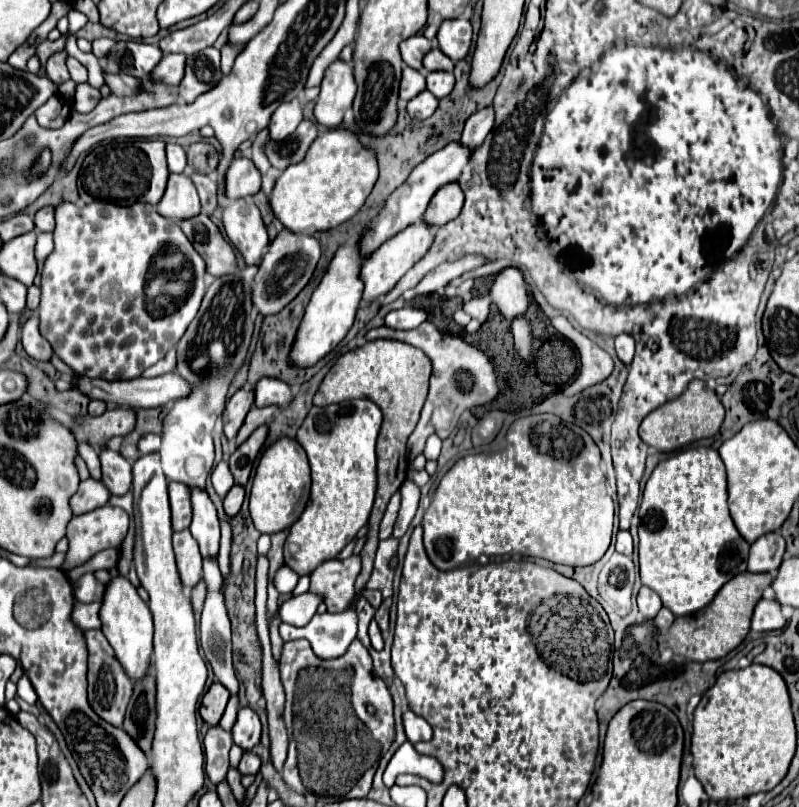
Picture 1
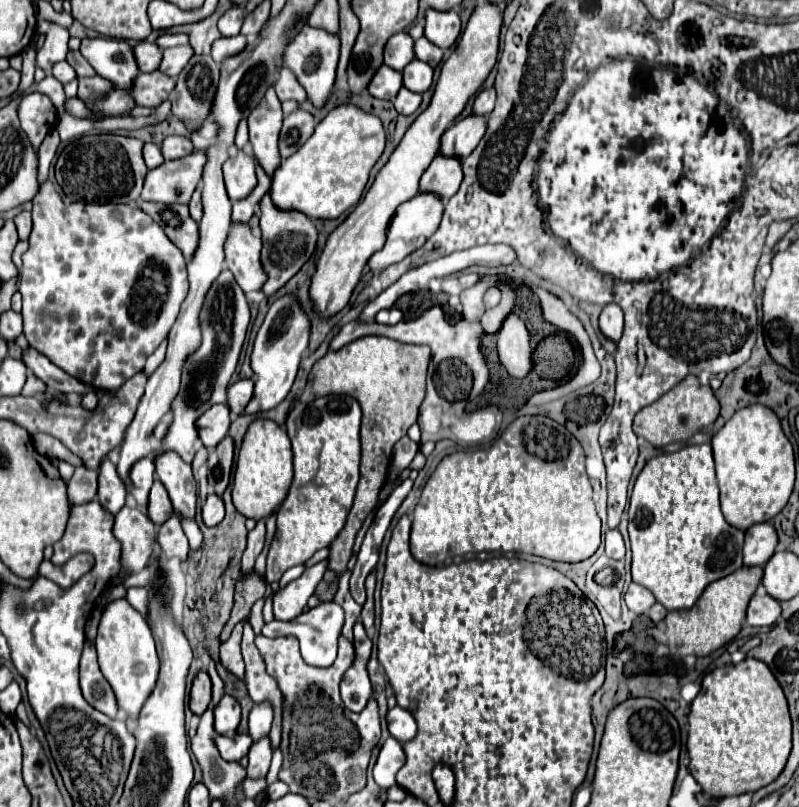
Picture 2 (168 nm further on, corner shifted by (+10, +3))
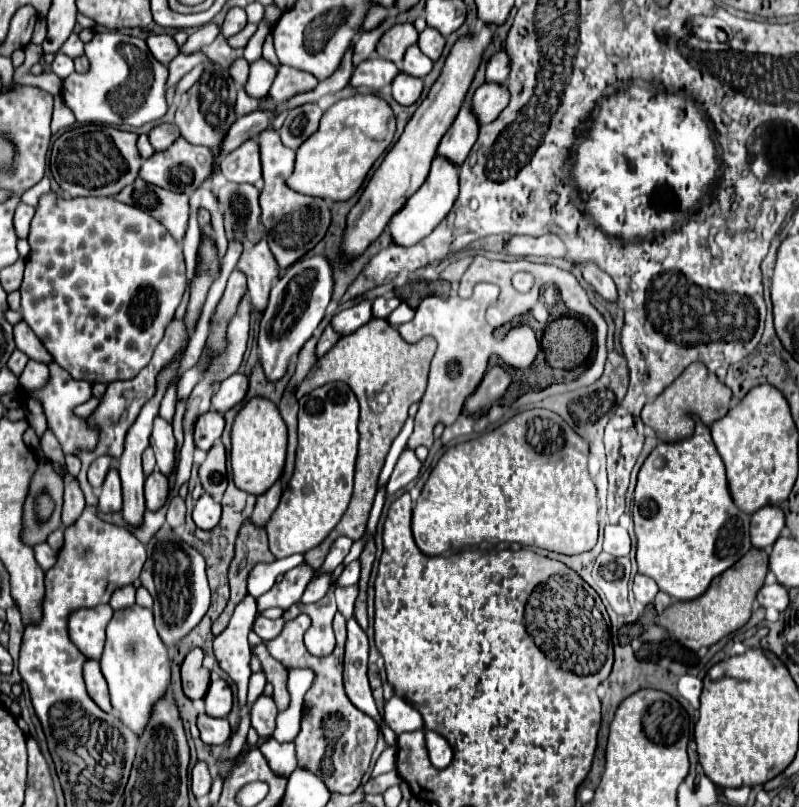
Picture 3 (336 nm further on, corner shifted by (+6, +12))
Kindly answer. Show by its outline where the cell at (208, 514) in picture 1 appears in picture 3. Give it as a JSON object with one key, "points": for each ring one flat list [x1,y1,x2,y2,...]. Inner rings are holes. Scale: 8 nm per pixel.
{"points":[[157,418,153,422,153,434,151,434,151,448,157,456,157,466,165,476,171,476,177,470,177,458,175,458,175,436,173,428,167,420]]}

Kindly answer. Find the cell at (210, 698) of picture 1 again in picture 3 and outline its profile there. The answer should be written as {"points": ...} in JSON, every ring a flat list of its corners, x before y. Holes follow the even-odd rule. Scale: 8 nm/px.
{"points":[[193,648,181,664,183,692,191,700,205,698,205,690,209,690,209,670,203,666,203,650]]}

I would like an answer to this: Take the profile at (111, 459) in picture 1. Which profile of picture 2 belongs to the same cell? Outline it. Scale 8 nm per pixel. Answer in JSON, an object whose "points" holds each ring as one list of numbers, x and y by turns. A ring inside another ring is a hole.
{"points":[[105,459,99,467,99,501,109,513,117,513,125,505,125,485,117,475,115,465]]}

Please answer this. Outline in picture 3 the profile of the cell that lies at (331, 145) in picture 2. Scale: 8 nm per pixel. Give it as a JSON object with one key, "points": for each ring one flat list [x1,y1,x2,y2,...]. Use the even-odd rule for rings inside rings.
{"points":[[355,94,335,102,321,118,317,134,309,136,297,150,295,170,287,186,295,192,333,202,349,200,363,184,375,160,387,150,395,134,391,106,375,94]]}

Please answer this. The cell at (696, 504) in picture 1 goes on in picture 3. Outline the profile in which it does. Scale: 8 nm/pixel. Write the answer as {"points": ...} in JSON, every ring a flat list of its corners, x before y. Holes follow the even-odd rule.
{"points":[[697,424,697,430,691,438,659,444,643,462,639,470,637,486,635,486,635,502,633,502,633,520,635,520,635,536,637,536,637,564,639,572,653,578,659,590,667,592,675,600,693,600,699,598,709,582,731,568,741,556,745,556,751,548,749,542,749,516,733,504,725,480,723,460,713,444,711,430]]}

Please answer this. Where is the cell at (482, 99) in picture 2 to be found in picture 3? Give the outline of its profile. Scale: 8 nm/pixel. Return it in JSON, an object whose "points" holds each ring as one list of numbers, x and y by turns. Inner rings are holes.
{"points":[[499,52,487,64,487,82,505,84,507,74,509,74,509,58,505,52]]}

